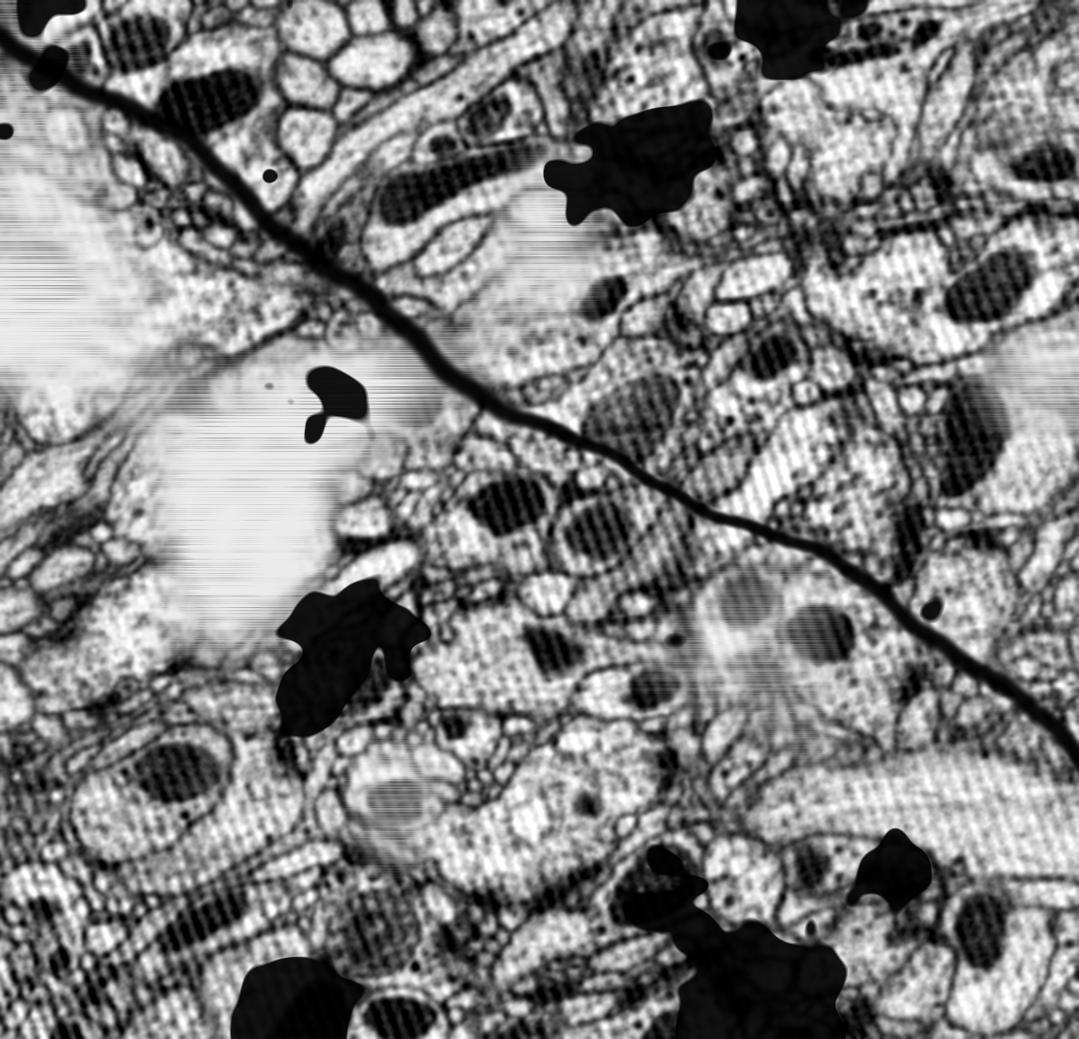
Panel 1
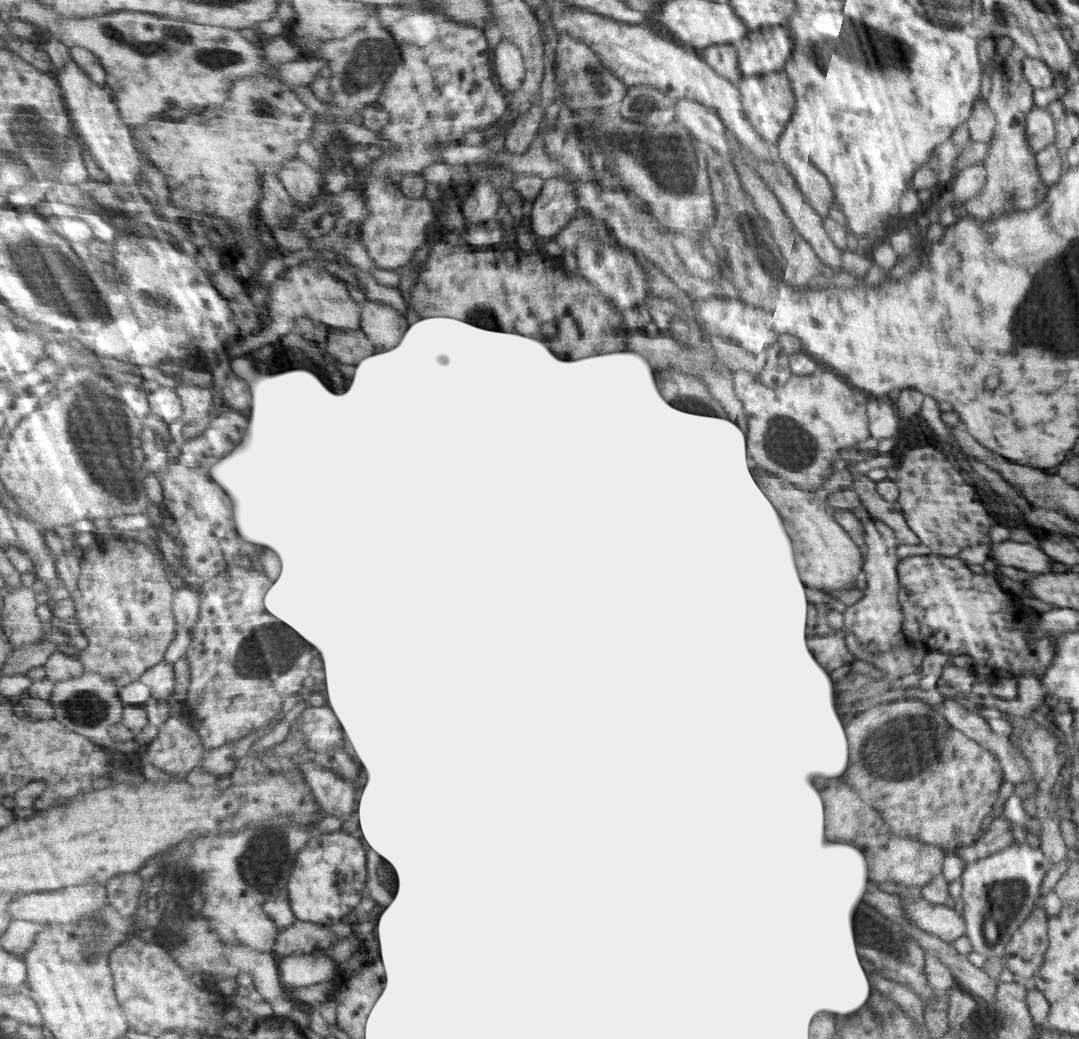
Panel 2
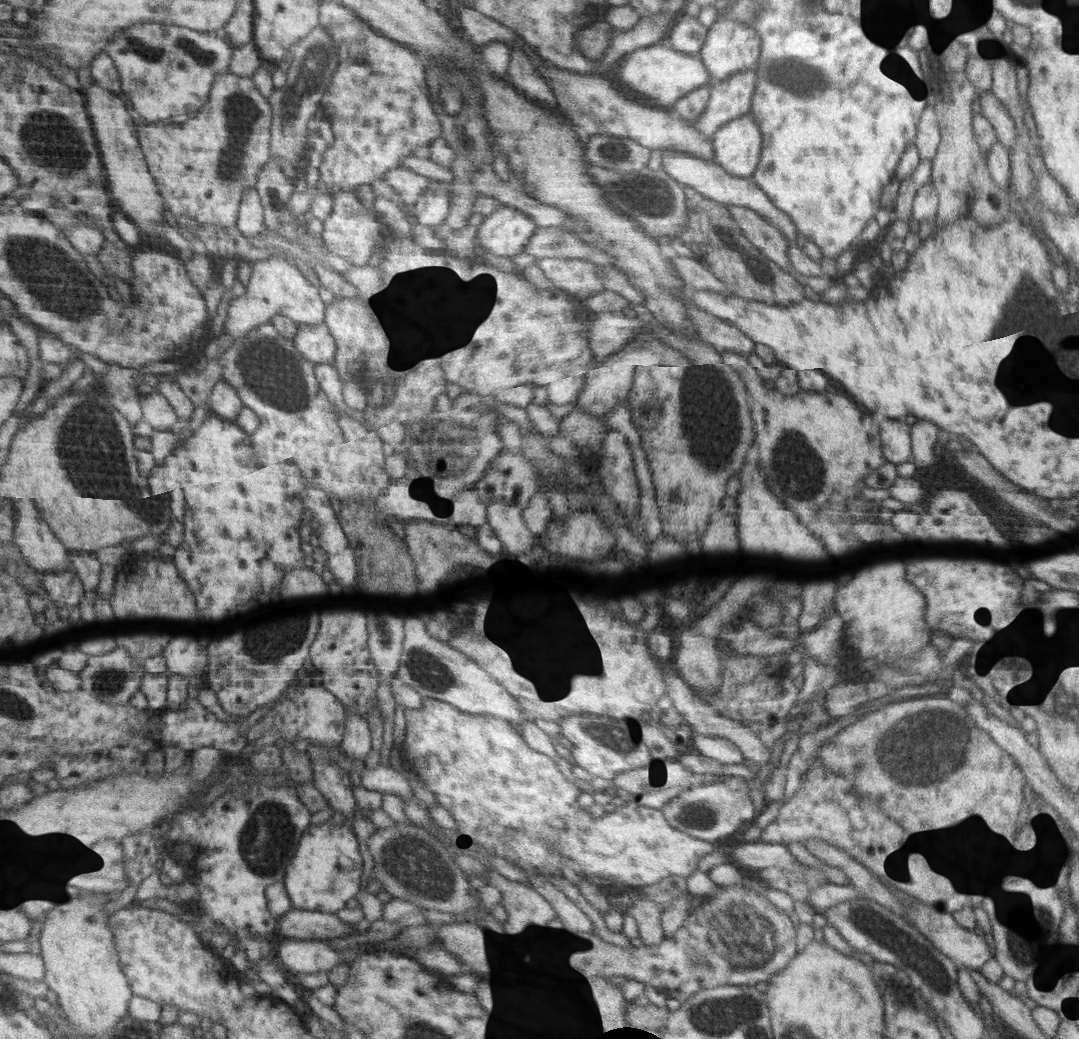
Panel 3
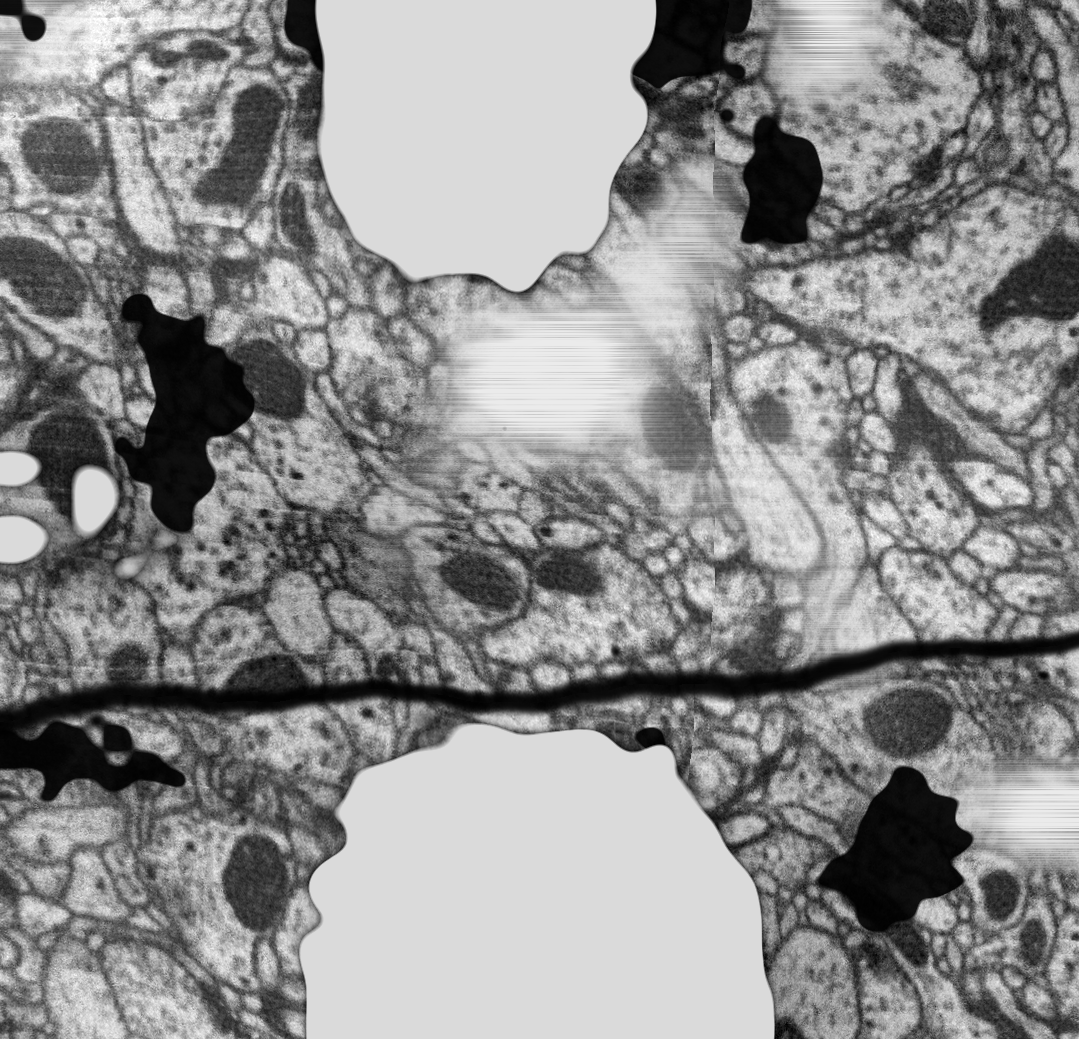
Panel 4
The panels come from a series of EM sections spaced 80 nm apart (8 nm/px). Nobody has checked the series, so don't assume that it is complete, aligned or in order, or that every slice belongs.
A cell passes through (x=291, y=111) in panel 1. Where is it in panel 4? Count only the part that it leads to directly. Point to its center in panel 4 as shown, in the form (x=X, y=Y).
(x=749, y=111)

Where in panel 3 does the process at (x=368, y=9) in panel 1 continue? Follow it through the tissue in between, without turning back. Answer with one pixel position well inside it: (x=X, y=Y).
(x=688, y=36)

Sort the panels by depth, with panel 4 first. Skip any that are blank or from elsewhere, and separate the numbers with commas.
4, 3, 2, 1

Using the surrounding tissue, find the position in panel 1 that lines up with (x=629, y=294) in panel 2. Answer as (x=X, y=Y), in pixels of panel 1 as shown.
(x=457, y=296)

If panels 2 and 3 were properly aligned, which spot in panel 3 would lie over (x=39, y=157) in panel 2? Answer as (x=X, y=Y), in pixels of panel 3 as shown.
(x=57, y=165)

